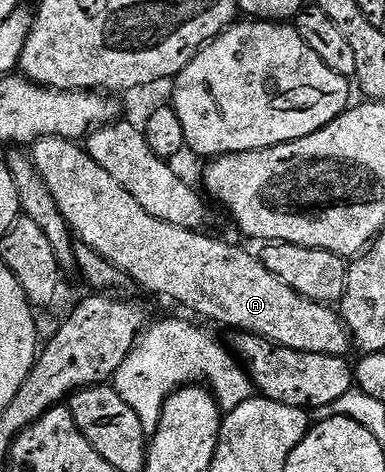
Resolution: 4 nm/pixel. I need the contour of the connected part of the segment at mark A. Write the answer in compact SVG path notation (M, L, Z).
M47 136L32 145L29 155L78 241L120 268L127 275L128 281L135 283L136 280L145 291L168 296L181 307L188 308L191 312L200 312L205 319L212 320L215 324L239 328L235 330L240 333L252 332L254 336L263 336L274 344L302 352L342 357L348 355L347 325L332 305L319 304L285 286L285 282L281 282L277 274L269 274L269 270L265 270L258 255L251 253L250 256L245 249L238 248L235 244L226 244L223 240L202 236L202 231L190 232L181 226L161 222L161 218L153 218L153 214L145 214L145 210L137 206L133 194L129 194L125 186L119 185L106 170L97 166L97 162L93 162L86 147L73 140L62 140L59 136Z

